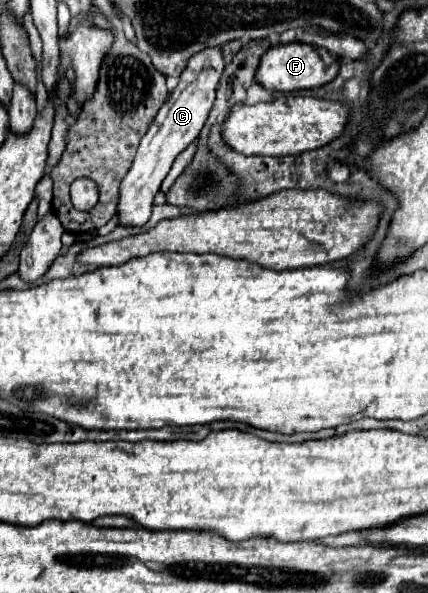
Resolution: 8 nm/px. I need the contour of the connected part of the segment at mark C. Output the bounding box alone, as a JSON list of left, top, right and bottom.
[118,47,224,225]

